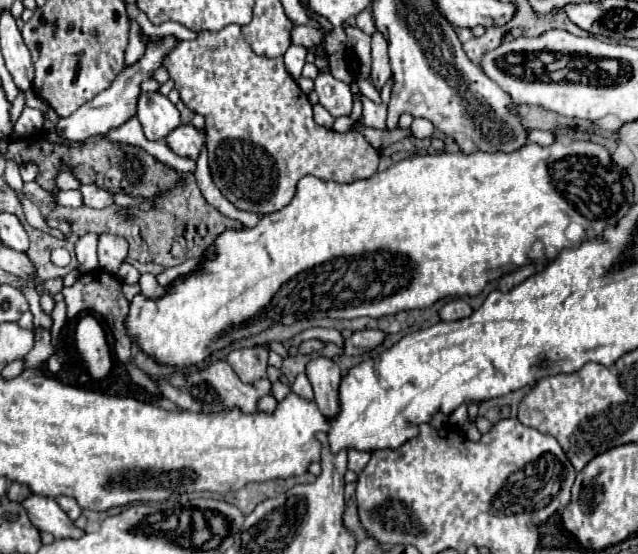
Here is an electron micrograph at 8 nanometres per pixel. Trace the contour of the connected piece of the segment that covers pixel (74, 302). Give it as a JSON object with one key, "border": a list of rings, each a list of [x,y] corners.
{"border":[[[103,269],[93,271],[93,273],[83,273],[75,281],[75,285],[63,287],[61,293],[63,293],[65,303],[67,303],[67,319],[75,319],[79,315],[79,311],[95,311],[95,313],[99,313],[105,319],[105,323],[111,327],[111,333],[115,337],[115,355],[117,355],[117,359],[127,361],[131,357],[133,343],[125,335],[125,327],[123,327],[125,313],[129,311],[129,301],[121,293],[121,281],[115,275],[111,275],[111,273],[103,271]]]}

